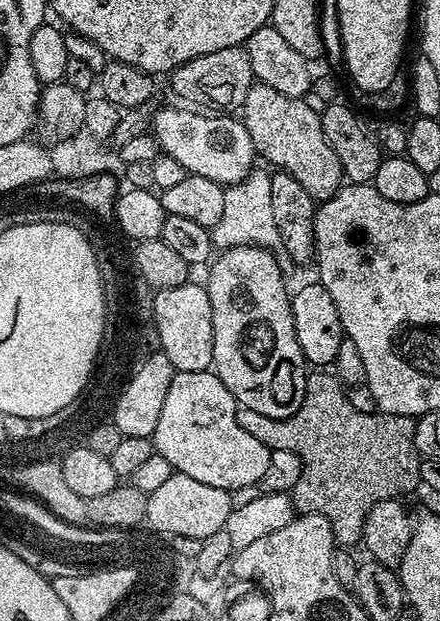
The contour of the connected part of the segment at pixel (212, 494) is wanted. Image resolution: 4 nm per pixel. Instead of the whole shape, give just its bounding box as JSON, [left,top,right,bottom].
[144,472,235,542]

